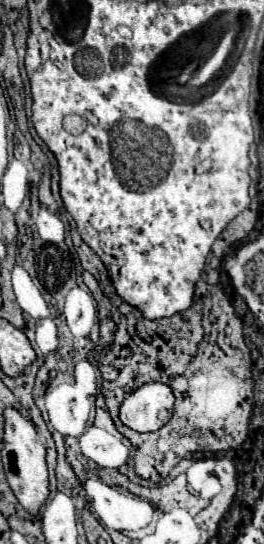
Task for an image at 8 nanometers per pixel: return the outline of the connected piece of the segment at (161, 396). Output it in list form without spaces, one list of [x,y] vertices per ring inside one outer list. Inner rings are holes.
[[[149,382],[131,392],[121,404],[121,422],[135,432],[157,432],[173,412],[175,396],[167,384]]]

